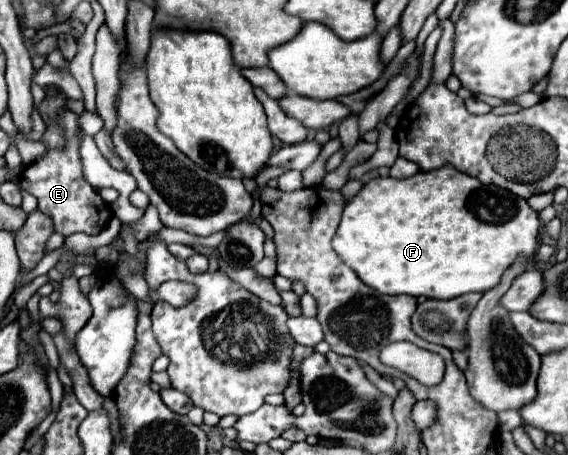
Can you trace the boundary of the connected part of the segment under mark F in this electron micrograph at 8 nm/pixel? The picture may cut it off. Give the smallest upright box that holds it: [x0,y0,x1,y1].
[332,164,540,298]

